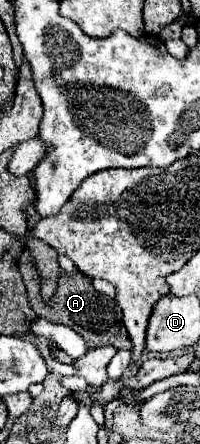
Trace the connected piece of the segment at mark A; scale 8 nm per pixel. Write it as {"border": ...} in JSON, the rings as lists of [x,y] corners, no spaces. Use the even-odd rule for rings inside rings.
{"border":[[[25,247],[19,257],[19,271],[21,271],[23,283],[27,287],[27,297],[29,297],[31,309],[37,313],[37,317],[43,317],[51,323],[63,323],[63,325],[71,327],[85,339],[89,351],[97,349],[97,347],[105,347],[105,345],[111,345],[115,349],[127,349],[127,351],[133,349],[133,345],[129,341],[129,333],[123,325],[123,313],[117,307],[115,299],[109,299],[109,297],[97,293],[93,289],[91,279],[87,279],[79,269],[71,275],[61,271],[61,277],[59,277],[59,283],[57,283],[57,289],[55,289],[55,295],[51,297],[51,301],[43,301],[43,297],[41,297],[41,279],[39,279],[37,265],[33,265],[33,261],[31,261],[29,247]]]}

